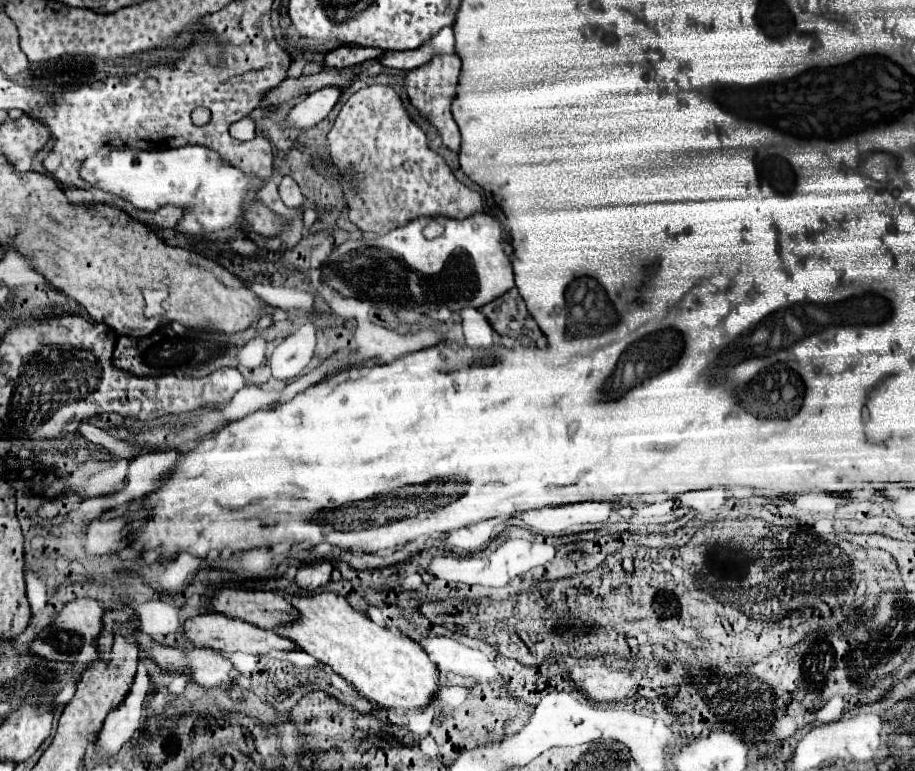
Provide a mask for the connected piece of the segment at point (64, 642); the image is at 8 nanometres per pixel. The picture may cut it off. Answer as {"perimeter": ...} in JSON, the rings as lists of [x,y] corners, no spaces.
{"perimeter":[[[74,599],[62,607],[58,617],[42,629],[36,639],[30,643],[28,653],[44,657],[48,661],[66,661],[66,663],[92,663],[98,657],[96,639],[102,629],[102,605],[94,599]]]}

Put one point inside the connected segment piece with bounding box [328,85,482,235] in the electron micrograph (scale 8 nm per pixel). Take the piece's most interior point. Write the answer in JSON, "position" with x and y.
{"position":[390,176]}

